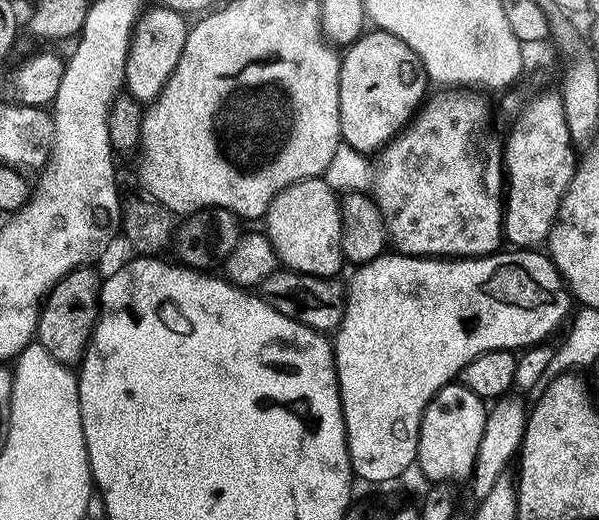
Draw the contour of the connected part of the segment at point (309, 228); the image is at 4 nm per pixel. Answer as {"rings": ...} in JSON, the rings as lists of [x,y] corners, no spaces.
{"rings":[[[322,176],[310,177],[304,181],[293,183],[285,187],[275,196],[273,203],[265,214],[265,232],[267,238],[273,243],[275,254],[286,268],[292,269],[295,273],[305,275],[317,275],[318,277],[340,276],[345,258],[341,247],[341,231],[343,230],[343,210],[341,208],[341,197],[336,190],[325,183]]]}

